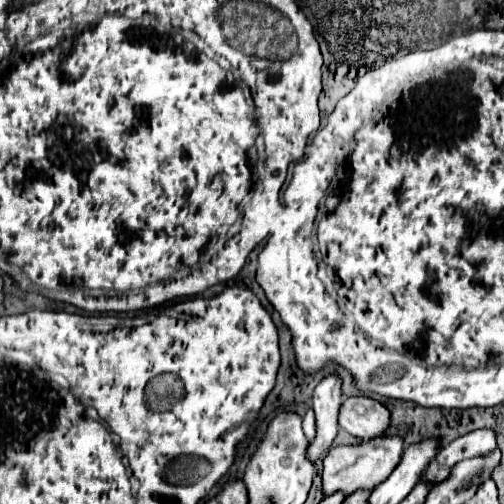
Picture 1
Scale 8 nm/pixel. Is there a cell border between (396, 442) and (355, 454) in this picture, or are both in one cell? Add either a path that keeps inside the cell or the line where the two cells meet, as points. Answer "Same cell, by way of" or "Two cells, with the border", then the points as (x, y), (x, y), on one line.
Same cell, by way of (368, 446)

